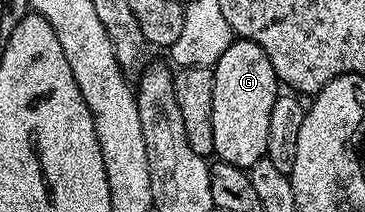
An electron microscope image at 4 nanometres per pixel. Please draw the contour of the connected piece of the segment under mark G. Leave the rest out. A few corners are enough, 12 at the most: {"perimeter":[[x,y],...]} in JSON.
{"perimeter":[[234,39],[212,66],[216,160],[267,156],[277,73]]}

